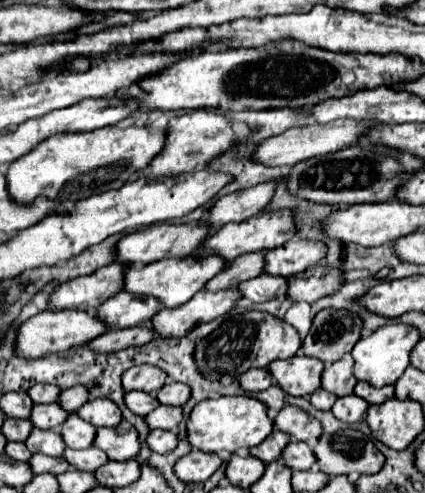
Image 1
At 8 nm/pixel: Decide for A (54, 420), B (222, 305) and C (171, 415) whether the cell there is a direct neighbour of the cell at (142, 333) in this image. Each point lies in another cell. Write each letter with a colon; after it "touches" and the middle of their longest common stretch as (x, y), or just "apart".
A: apart
B: touches (152, 330)
C: apart

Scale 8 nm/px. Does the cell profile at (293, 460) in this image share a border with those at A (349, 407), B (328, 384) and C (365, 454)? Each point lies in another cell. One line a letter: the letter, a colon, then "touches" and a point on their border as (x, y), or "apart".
A: apart
B: apart
C: touches (315, 457)

